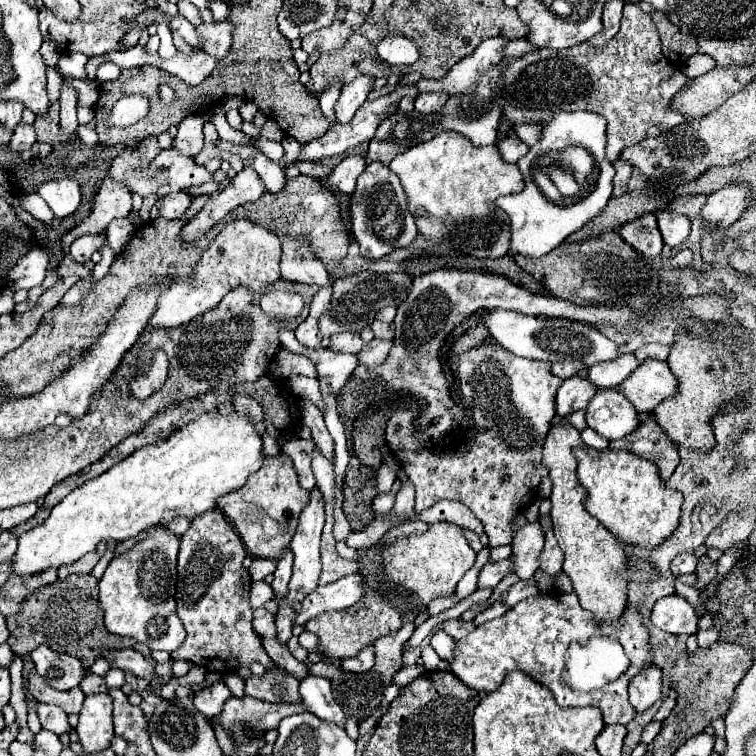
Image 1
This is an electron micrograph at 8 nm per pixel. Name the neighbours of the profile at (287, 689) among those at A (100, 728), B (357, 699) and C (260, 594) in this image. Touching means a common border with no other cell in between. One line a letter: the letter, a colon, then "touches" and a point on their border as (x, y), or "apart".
A: apart
B: apart
C: apart

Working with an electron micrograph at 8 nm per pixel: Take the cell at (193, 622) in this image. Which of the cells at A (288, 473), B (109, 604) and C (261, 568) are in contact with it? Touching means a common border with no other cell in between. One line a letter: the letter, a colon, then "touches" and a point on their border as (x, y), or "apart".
A: touches (234, 529)
B: touches (175, 599)
C: touches (250, 575)

